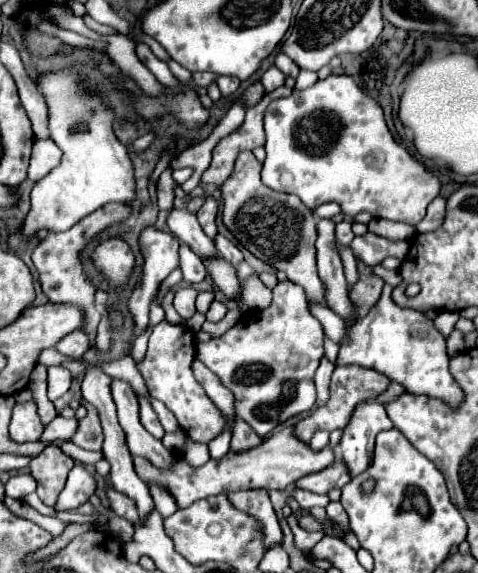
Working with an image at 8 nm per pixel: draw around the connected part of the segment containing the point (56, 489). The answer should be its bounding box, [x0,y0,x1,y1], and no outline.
[30,446,74,506]

